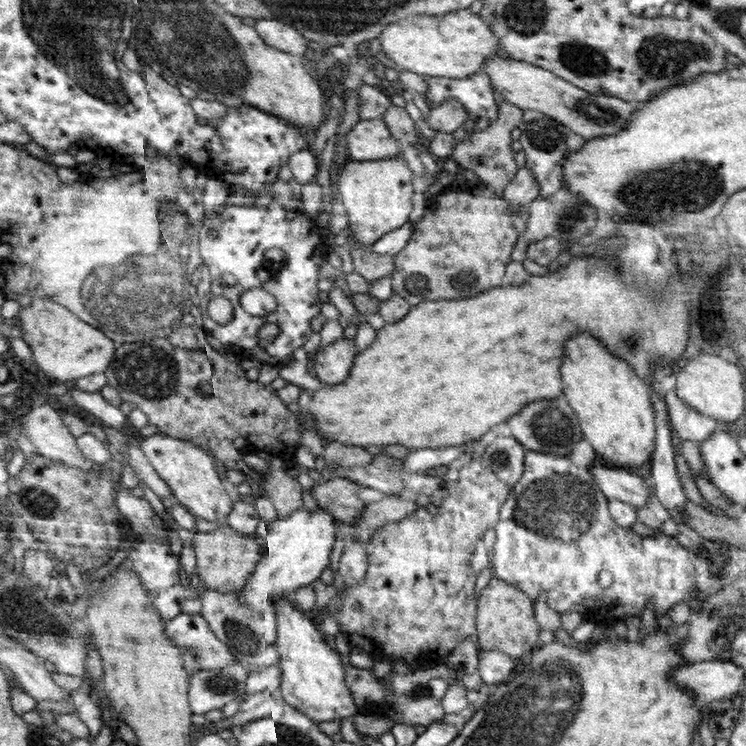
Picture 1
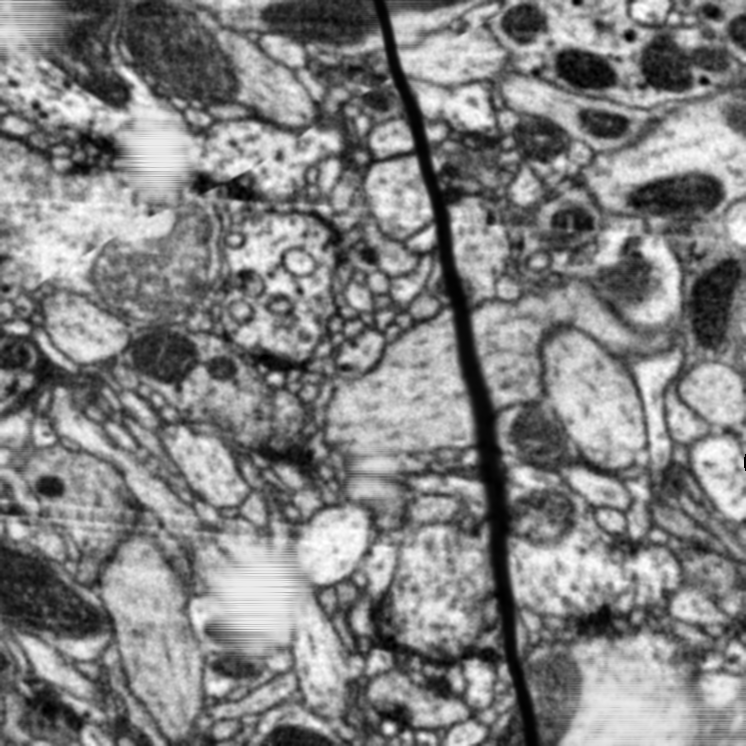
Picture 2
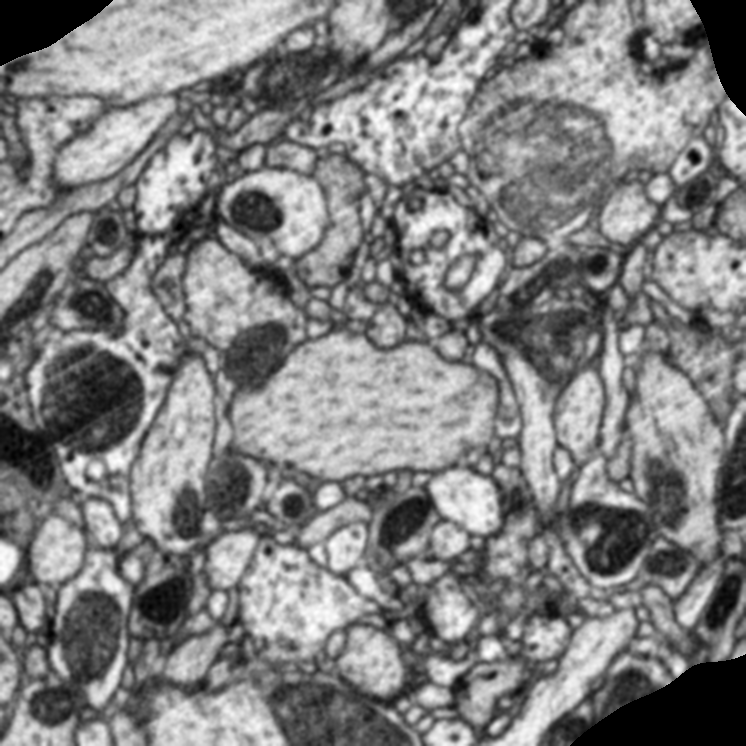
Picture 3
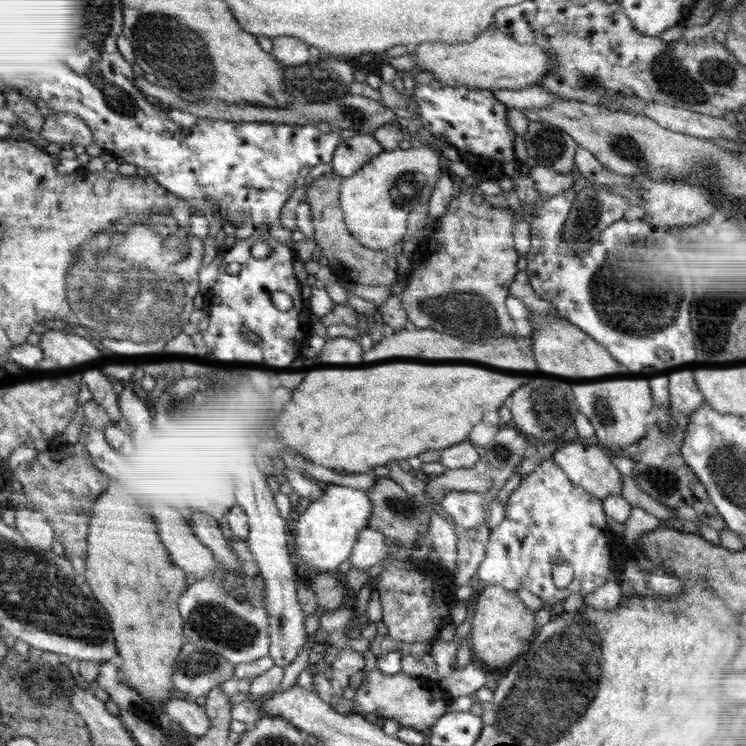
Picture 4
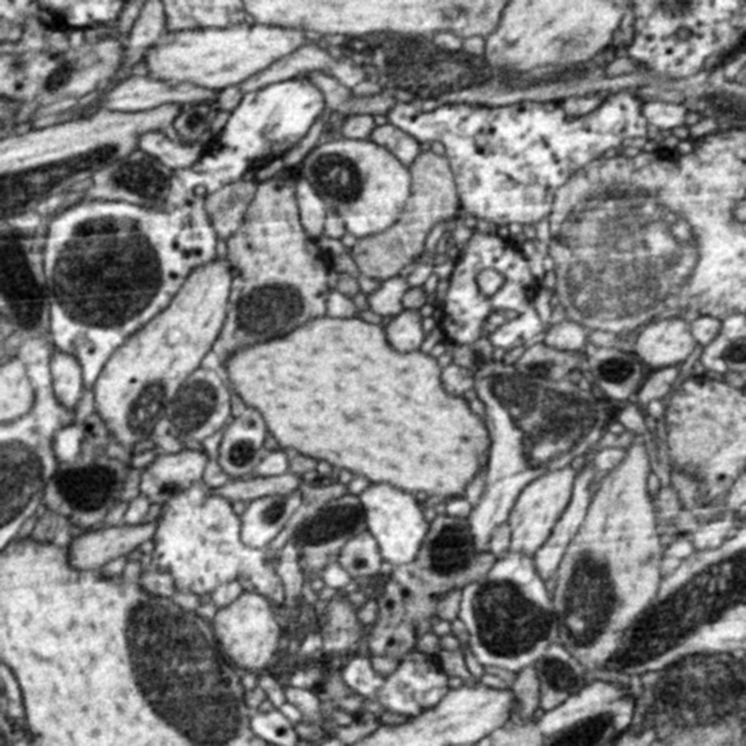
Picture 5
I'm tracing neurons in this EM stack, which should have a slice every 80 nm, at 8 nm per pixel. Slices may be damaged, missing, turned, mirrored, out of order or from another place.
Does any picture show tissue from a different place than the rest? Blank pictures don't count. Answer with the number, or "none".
none

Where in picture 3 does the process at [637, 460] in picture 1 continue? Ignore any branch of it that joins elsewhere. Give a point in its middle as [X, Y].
[168, 495]

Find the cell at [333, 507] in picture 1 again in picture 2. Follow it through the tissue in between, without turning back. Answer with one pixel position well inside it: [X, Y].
[382, 494]

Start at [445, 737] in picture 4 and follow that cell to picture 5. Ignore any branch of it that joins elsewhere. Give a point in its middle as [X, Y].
[271, 726]

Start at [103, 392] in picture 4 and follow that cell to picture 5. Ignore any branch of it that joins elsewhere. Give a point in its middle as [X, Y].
[658, 385]

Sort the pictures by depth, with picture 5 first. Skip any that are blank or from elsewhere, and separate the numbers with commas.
5, 3, 4, 2, 1

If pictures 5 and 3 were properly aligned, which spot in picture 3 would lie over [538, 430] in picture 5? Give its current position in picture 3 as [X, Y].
[546, 352]

